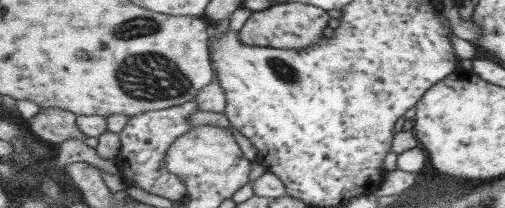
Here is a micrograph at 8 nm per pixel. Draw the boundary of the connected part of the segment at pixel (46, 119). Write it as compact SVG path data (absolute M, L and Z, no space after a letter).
M56 107L42 108L27 121L26 126L46 143L53 145L70 141L70 139L86 141L87 138L78 126L78 116L64 109L56 109Z

